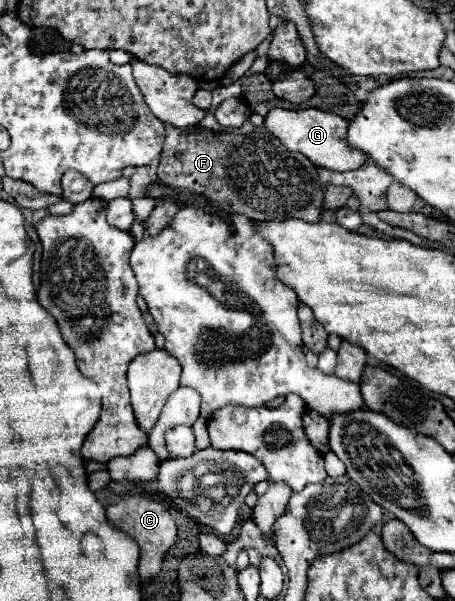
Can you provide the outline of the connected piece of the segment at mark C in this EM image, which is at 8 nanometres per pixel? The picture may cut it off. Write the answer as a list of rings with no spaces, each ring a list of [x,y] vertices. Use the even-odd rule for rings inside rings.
[[[128,495],[122,501],[118,501],[116,505],[110,505],[106,509],[108,519],[120,527],[122,531],[126,531],[128,535],[132,535],[138,545],[140,545],[140,579],[152,579],[160,573],[162,567],[162,559],[166,555],[166,551],[174,545],[176,541],[176,523],[170,515],[170,507],[164,499],[160,497],[152,497],[152,495]]]

